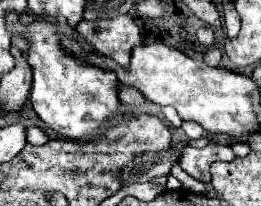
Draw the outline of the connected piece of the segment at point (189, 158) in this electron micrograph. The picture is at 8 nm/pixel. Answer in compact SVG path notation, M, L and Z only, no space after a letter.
M209 142L205 148L191 148L185 146L183 154L179 158L179 166L193 176L195 180L201 180L205 184L211 182L211 174L209 174L209 166L217 160L233 160L235 154L229 146L217 144L217 142Z

